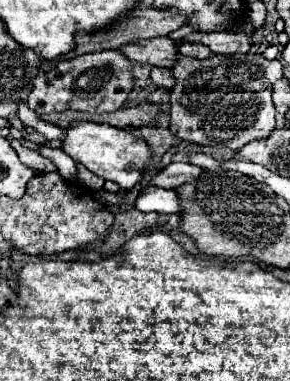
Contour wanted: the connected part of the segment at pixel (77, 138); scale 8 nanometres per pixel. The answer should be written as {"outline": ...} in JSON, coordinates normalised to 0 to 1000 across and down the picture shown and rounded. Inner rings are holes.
{"outline":[[[252,320],[245,336],[231,336],[224,362],[210,362],[210,373],[210,394],[231,399],[259,425],[279,425],[300,446],[314,446],[355,472],[403,478],[424,499],[452,499],[486,472],[500,430],[528,409],[528,388],[493,362],[472,362],[452,346],[376,325]]]}

